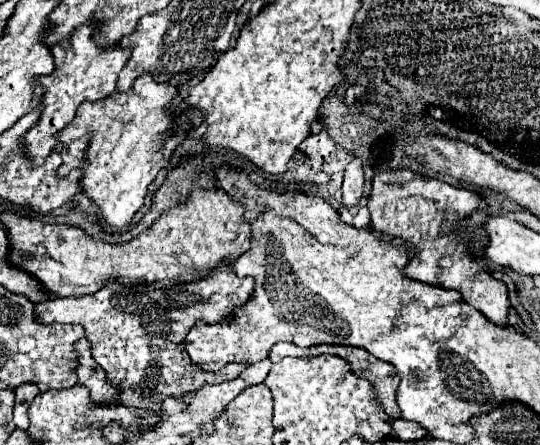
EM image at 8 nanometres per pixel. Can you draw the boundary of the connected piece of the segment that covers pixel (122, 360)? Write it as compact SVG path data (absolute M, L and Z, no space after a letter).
M222 268L204 280L178 284L168 290L156 290L148 284L106 284L90 296L54 298L44 304L36 304L36 316L44 324L80 324L92 344L94 360L106 370L110 384L120 388L120 404L160 412L160 402L166 396L180 396L184 392L198 390L204 382L218 384L232 380L248 368L248 364L226 364L218 372L202 372L202 368L194 368L194 364L190 364L190 356L186 356L182 340L198 320L216 324L234 316L234 308L242 308L252 292L252 278L238 278L234 270Z

